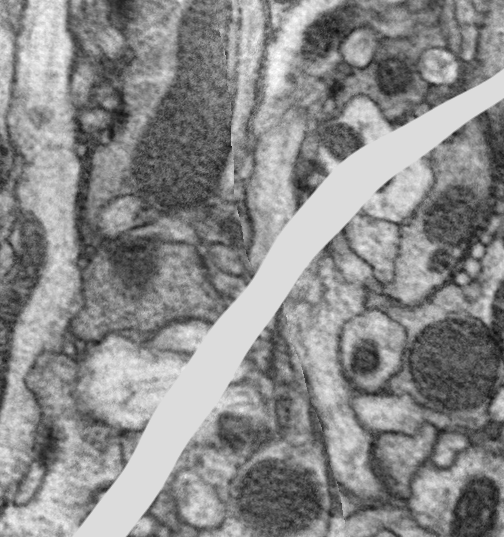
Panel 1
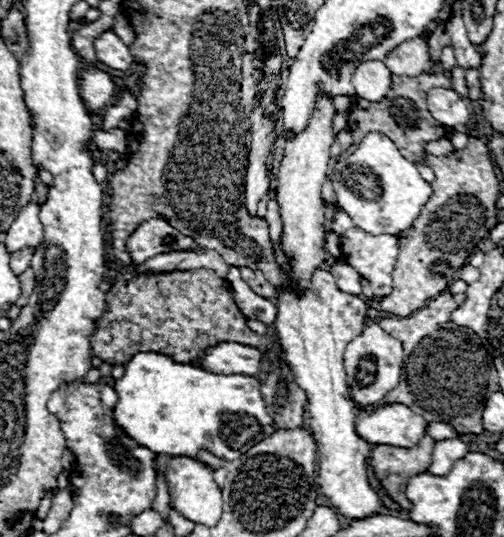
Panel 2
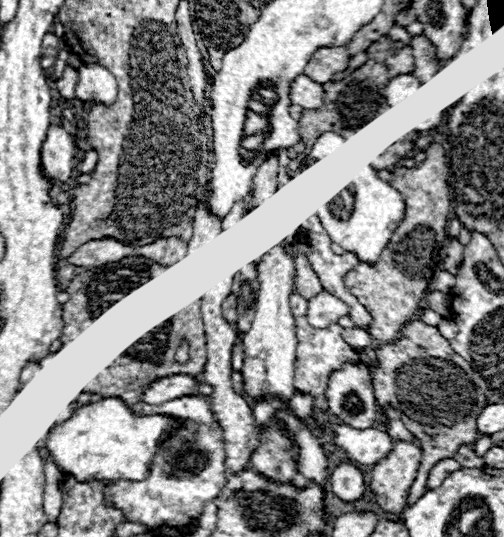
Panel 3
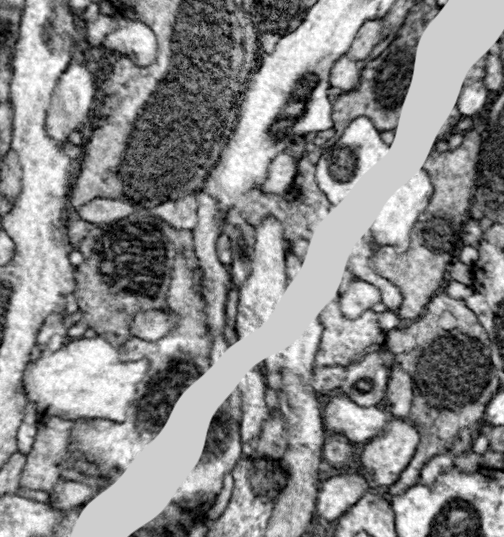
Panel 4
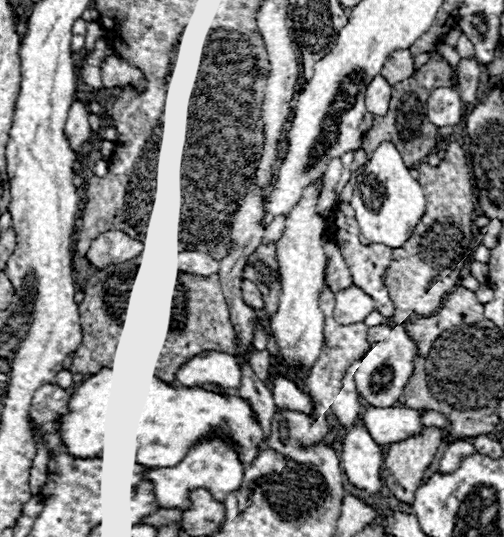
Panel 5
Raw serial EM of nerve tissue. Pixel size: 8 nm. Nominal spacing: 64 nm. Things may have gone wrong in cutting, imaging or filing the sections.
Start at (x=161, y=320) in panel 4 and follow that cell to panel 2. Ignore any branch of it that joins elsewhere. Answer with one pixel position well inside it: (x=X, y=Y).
(x=226, y=358)

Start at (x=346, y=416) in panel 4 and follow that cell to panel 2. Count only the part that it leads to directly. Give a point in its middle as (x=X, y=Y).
(x=393, y=426)

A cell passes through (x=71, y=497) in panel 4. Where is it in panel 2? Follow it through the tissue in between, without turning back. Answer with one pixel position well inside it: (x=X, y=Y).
(x=150, y=523)

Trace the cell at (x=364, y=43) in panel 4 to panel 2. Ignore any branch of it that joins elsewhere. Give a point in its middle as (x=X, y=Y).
(x=414, y=58)

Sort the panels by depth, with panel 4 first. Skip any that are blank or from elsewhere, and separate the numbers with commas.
4, 3, 5, 1, 2

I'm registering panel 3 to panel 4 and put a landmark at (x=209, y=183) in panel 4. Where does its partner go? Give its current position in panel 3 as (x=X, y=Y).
(x=201, y=211)

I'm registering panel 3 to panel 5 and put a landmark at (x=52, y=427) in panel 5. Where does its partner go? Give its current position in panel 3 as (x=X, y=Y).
(x=61, y=448)

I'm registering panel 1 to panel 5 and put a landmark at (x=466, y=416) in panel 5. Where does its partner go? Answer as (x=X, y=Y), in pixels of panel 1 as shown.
(x=458, y=414)

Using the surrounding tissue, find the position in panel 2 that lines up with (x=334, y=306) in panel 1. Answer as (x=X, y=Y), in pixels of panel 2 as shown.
(x=338, y=328)

